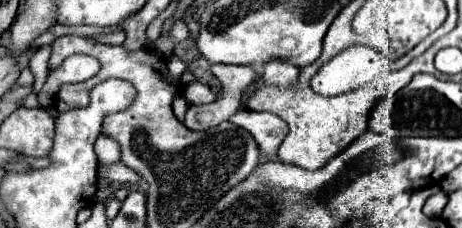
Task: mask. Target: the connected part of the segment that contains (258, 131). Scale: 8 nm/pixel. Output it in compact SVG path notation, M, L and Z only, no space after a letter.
M242 109L236 115L230 117L230 121L242 129L246 129L248 133L252 133L252 137L256 139L260 151L264 155L272 155L278 151L280 143L284 141L284 137L288 135L288 125L284 119L280 119L274 113L266 113L266 111L250 111L250 109Z

